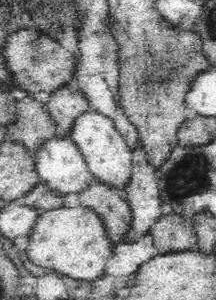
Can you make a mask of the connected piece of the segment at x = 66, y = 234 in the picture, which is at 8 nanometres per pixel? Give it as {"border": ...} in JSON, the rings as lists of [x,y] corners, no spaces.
{"border":[[[82,206],[41,211],[28,238],[30,261],[82,281],[94,281],[106,274],[106,262],[116,245],[98,212]]]}

